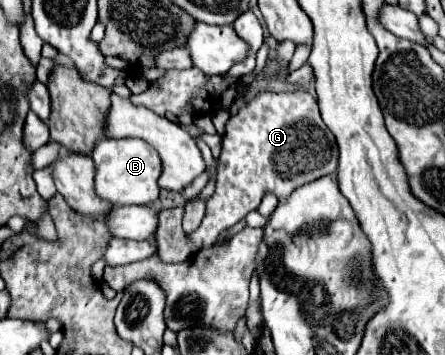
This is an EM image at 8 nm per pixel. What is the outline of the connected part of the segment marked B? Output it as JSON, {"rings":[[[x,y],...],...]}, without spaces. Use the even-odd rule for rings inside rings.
{"rings":[[[103,139],[93,149],[93,161],[95,161],[95,193],[103,201],[109,201],[111,205],[149,205],[159,197],[159,173],[161,173],[161,159],[157,157],[157,151],[153,151],[145,141],[141,139]]]}

